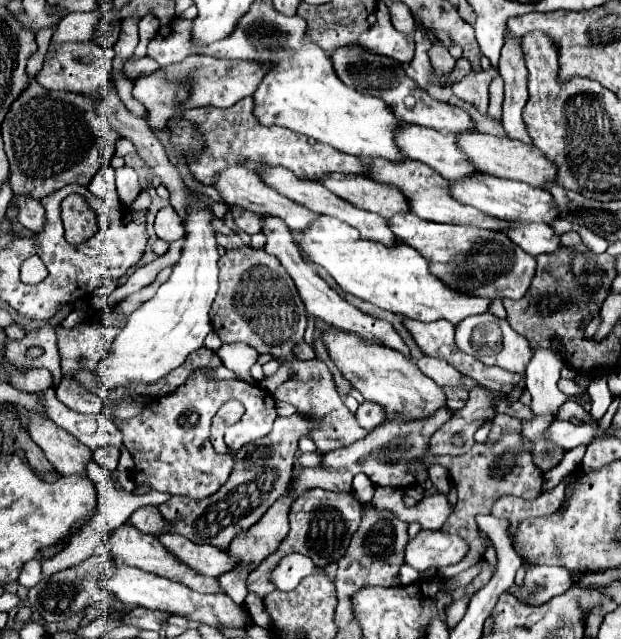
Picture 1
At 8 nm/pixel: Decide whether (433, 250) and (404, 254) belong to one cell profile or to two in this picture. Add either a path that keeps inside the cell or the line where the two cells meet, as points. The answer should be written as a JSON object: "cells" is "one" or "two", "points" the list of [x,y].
{"cells":"two","points":[[398,241],[403,241],[410,245],[410,247],[417,249],[418,253],[428,261],[430,273],[452,291],[457,291],[470,297],[492,300]]}

